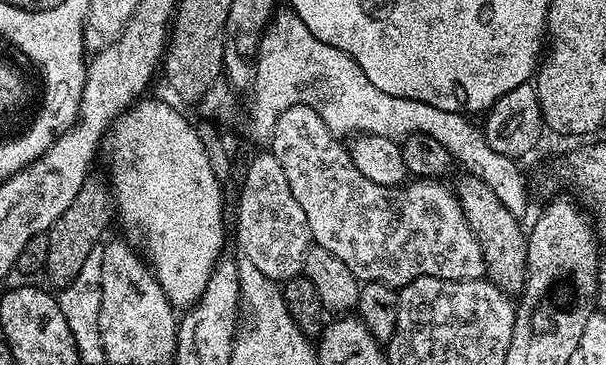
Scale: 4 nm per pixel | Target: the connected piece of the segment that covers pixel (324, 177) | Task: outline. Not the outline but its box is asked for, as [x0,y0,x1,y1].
[268,105,486,287]

